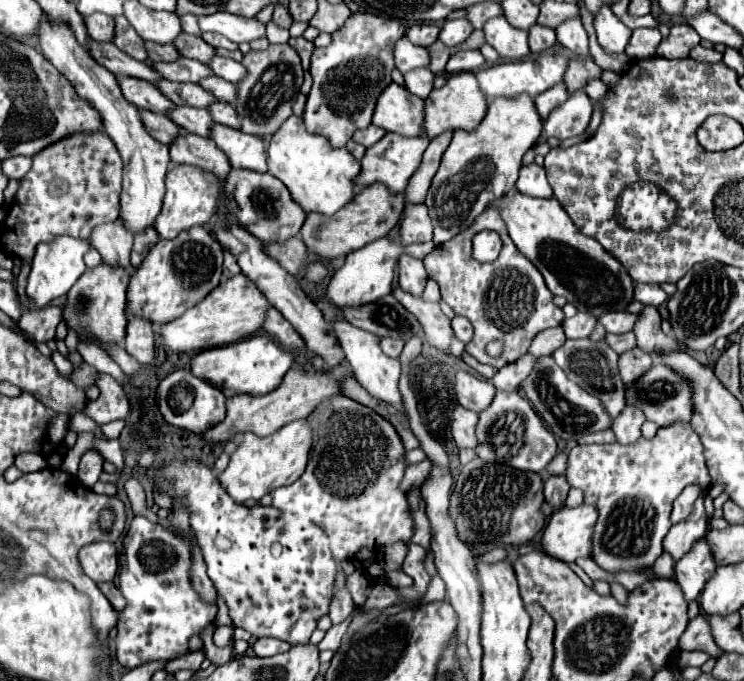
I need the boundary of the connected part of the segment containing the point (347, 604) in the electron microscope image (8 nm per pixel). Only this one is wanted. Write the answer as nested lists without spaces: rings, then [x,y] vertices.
[[[341,587],[341,589],[335,593],[335,597],[333,597],[333,601],[331,601],[331,609],[329,609],[329,617],[331,617],[333,625],[345,621],[345,619],[351,615],[353,609],[355,609],[355,603],[353,603],[353,599],[351,599],[351,593],[347,591],[347,587]]]

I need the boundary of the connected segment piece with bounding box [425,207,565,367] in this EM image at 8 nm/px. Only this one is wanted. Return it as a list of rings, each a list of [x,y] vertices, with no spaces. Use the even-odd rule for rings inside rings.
[[[489,207],[483,211],[477,221],[463,231],[461,235],[455,235],[451,241],[437,245],[427,257],[425,267],[429,277],[441,287],[443,301],[457,313],[471,321],[475,327],[475,335],[471,343],[465,345],[465,349],[479,359],[481,363],[487,363],[491,367],[501,367],[505,363],[515,361],[517,357],[525,355],[533,337],[549,327],[557,327],[563,323],[565,315],[563,311],[553,303],[553,293],[545,287],[543,275],[521,255],[511,241],[505,221],[501,219],[499,207]],[[477,231],[495,231],[499,233],[503,247],[495,261],[491,263],[479,263],[473,257],[473,235]],[[491,341],[503,341],[503,351],[499,357],[487,355],[485,347]]]

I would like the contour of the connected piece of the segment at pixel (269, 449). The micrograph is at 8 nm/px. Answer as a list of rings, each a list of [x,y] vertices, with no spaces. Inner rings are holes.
[[[305,419],[293,421],[281,427],[271,437],[255,437],[245,435],[237,451],[231,455],[231,461],[223,473],[217,475],[221,487],[229,493],[229,497],[237,503],[245,503],[247,499],[261,499],[265,493],[273,491],[281,485],[291,485],[307,465],[307,455],[311,449],[311,429]]]

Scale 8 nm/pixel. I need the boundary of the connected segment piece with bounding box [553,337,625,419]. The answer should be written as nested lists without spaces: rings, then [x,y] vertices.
[[[585,337],[585,339],[567,339],[553,353],[553,359],[565,371],[565,375],[571,381],[575,381],[579,387],[583,387],[591,395],[597,395],[603,401],[605,409],[609,411],[609,415],[613,419],[623,411],[623,407],[625,407],[625,383],[621,381],[619,367],[617,367],[619,353],[615,353],[605,343],[605,339],[599,339],[599,341],[593,341],[591,337]]]

